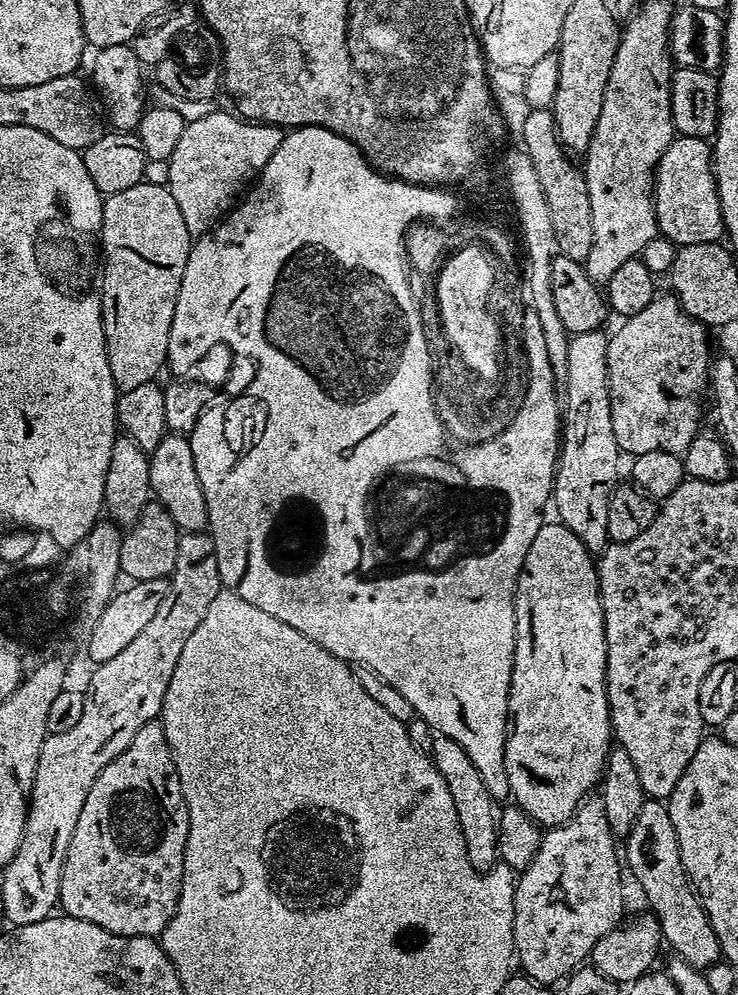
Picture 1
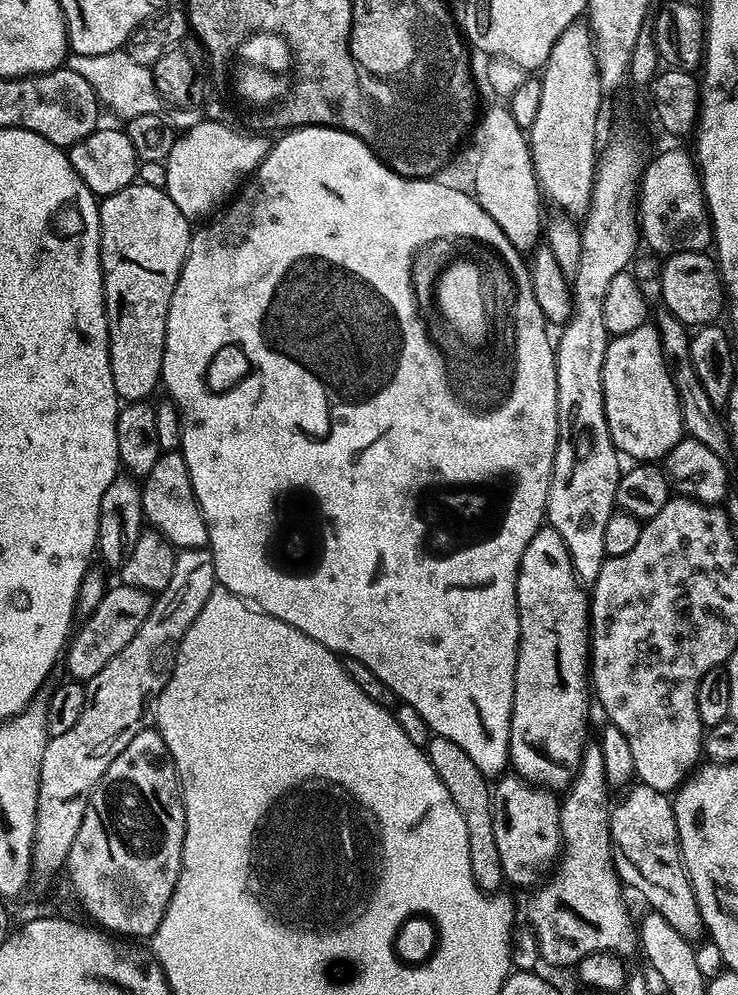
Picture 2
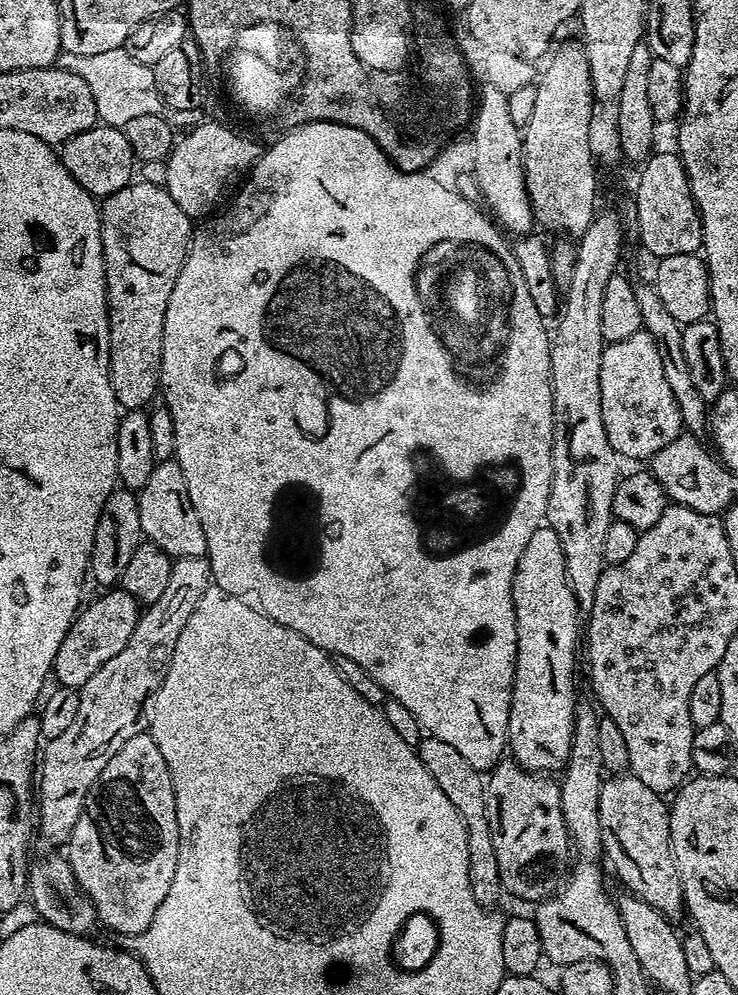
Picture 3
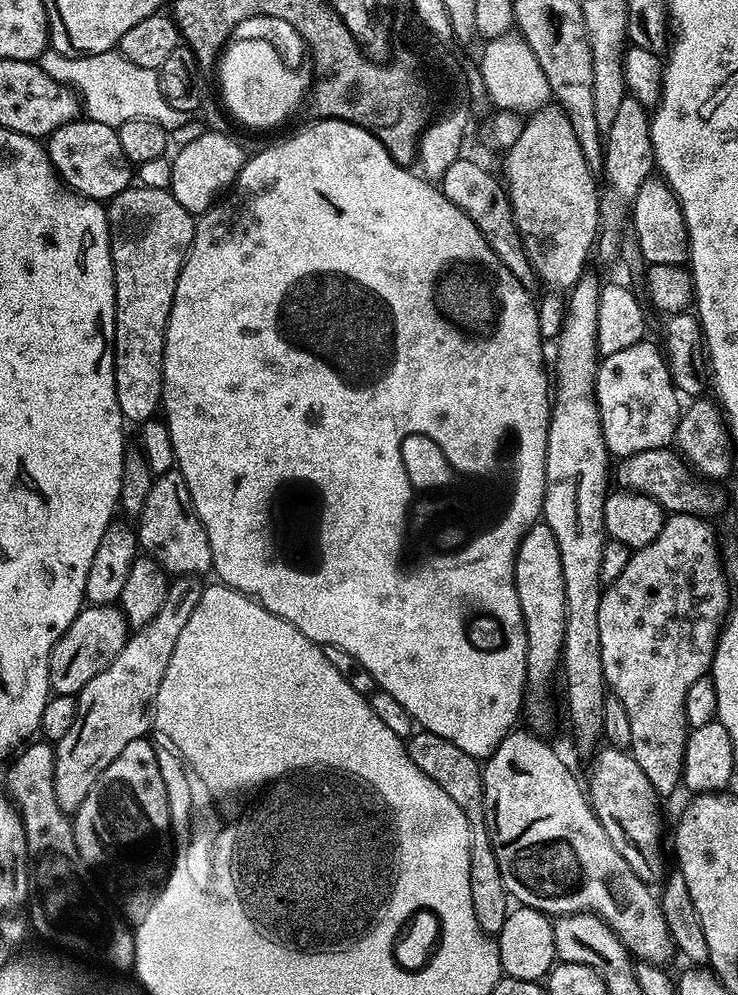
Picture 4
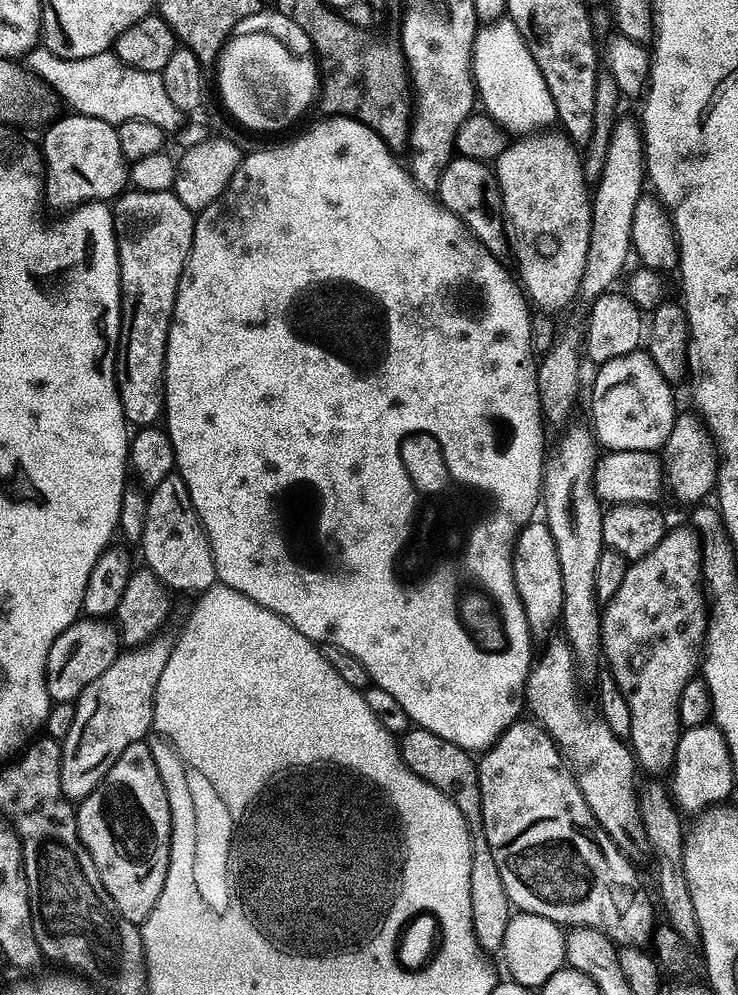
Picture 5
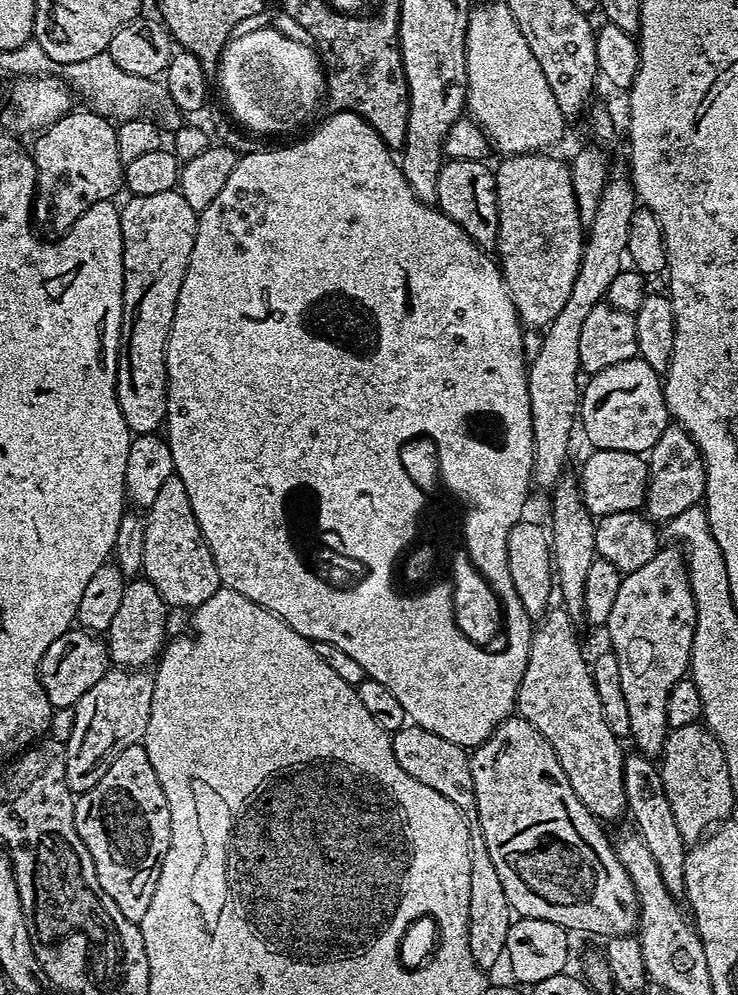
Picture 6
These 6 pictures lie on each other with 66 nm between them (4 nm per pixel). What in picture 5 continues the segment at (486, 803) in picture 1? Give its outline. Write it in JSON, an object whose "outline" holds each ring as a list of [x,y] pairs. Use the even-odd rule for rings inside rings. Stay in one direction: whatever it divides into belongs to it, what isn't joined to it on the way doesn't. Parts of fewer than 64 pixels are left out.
{"outline":[[[409,727],[399,737],[400,756],[410,766],[418,778],[430,782],[438,790],[442,790],[462,810],[462,818],[468,823],[472,857],[470,858],[470,906],[474,934],[485,952],[496,954],[501,951],[503,938],[506,935],[507,922],[513,916],[514,909],[506,894],[506,886],[502,886],[502,877],[498,875],[498,865],[494,862],[494,854],[490,854],[490,846],[486,842],[484,823],[482,822],[482,794],[480,793],[480,769],[473,753],[462,746],[454,746],[454,742],[446,742],[446,738],[438,738],[425,728]]]}

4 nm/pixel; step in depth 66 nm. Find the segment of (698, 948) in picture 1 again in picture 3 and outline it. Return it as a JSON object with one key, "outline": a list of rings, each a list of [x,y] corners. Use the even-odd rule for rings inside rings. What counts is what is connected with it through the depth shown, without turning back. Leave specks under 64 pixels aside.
{"outline":[[[612,774],[605,779],[600,791],[600,829],[604,835],[606,860],[616,867],[617,876],[629,887],[633,895],[640,897],[663,916],[676,918],[685,911],[682,878],[672,853],[670,838],[670,808],[661,793],[650,790],[636,776],[631,774]]]}

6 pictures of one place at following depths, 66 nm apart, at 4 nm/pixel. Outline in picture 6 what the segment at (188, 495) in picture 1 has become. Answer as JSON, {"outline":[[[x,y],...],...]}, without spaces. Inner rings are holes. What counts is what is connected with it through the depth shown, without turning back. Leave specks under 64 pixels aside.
{"outline":[[[175,474],[166,478],[166,482],[154,497],[154,506],[146,509],[144,525],[146,526],[146,550],[143,575],[173,609],[194,610],[222,587],[218,566],[214,566],[214,558],[194,518],[194,506],[190,506],[186,486],[182,486],[182,482]]]}

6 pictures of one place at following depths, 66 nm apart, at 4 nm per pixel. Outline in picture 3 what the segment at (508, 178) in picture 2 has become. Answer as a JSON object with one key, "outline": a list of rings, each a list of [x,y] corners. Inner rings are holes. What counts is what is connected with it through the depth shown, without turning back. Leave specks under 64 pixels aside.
{"outline":[[[489,80],[483,83],[481,90],[480,87],[478,90],[478,103],[472,122],[478,128],[478,136],[476,136],[478,140],[478,178],[474,182],[485,200],[483,203],[496,222],[507,233],[512,232],[514,236],[524,236],[533,229],[535,216],[532,212],[532,204],[529,202],[527,180],[524,174],[523,137],[520,129],[510,118],[508,95],[500,92],[497,86]]]}

